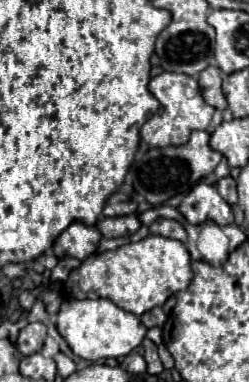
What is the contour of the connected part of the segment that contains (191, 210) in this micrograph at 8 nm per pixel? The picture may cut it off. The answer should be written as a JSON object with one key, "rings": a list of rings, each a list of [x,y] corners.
{"rings":[[[199,182],[181,202],[179,212],[191,222],[191,224],[203,224],[207,220],[213,220],[219,226],[233,224],[233,210],[231,206],[219,196],[217,188],[213,184]]]}

